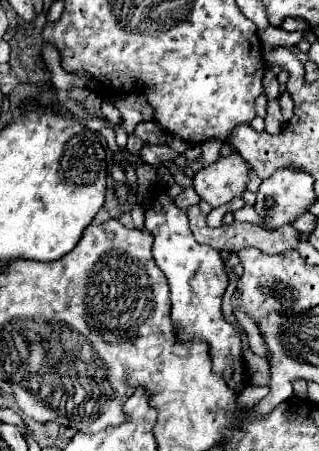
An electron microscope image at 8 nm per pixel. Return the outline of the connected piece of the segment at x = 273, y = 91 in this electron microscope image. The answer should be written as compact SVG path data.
M267 70L267 72L265 72L263 86L265 86L265 94L267 94L269 100L275 100L275 98L279 96L279 82L277 82L273 70Z

